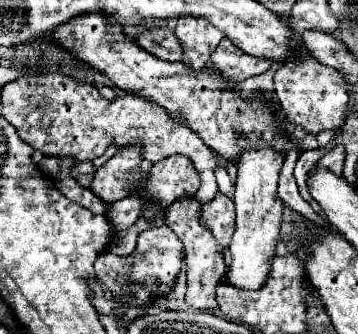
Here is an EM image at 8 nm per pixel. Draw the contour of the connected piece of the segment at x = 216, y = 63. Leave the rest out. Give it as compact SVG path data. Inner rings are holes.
M228 37L224 41L220 41L220 45L212 53L210 61L216 71L220 71L226 79L230 79L234 83L244 81L254 75L260 75L268 69L268 65L266 65L268 61L250 57L248 53L242 53Z

